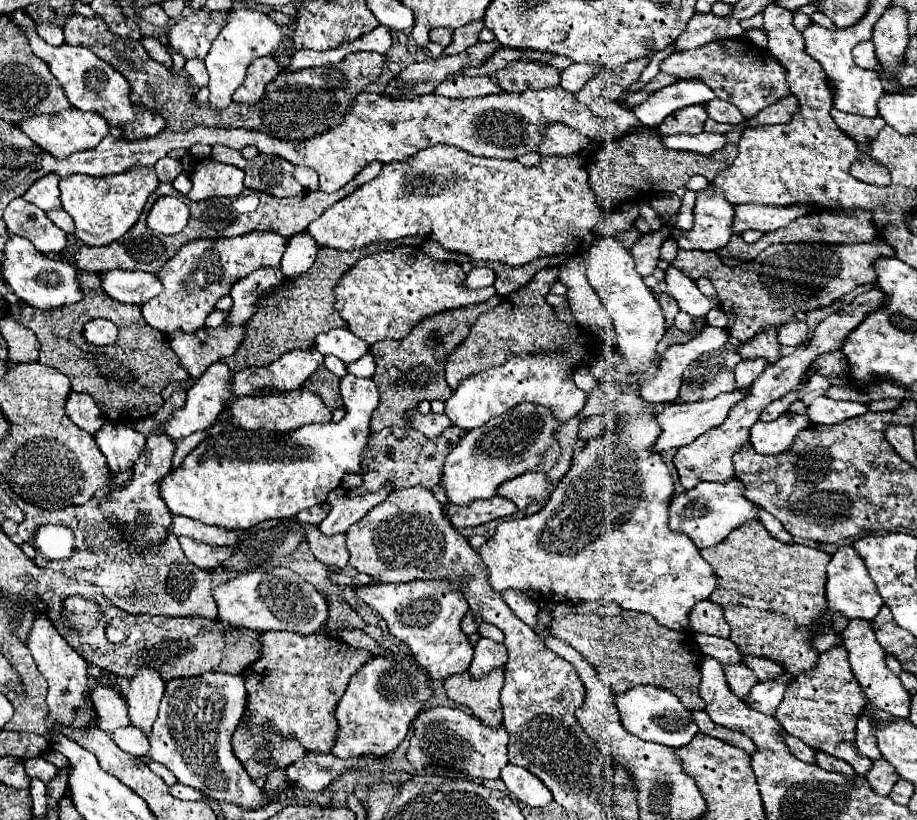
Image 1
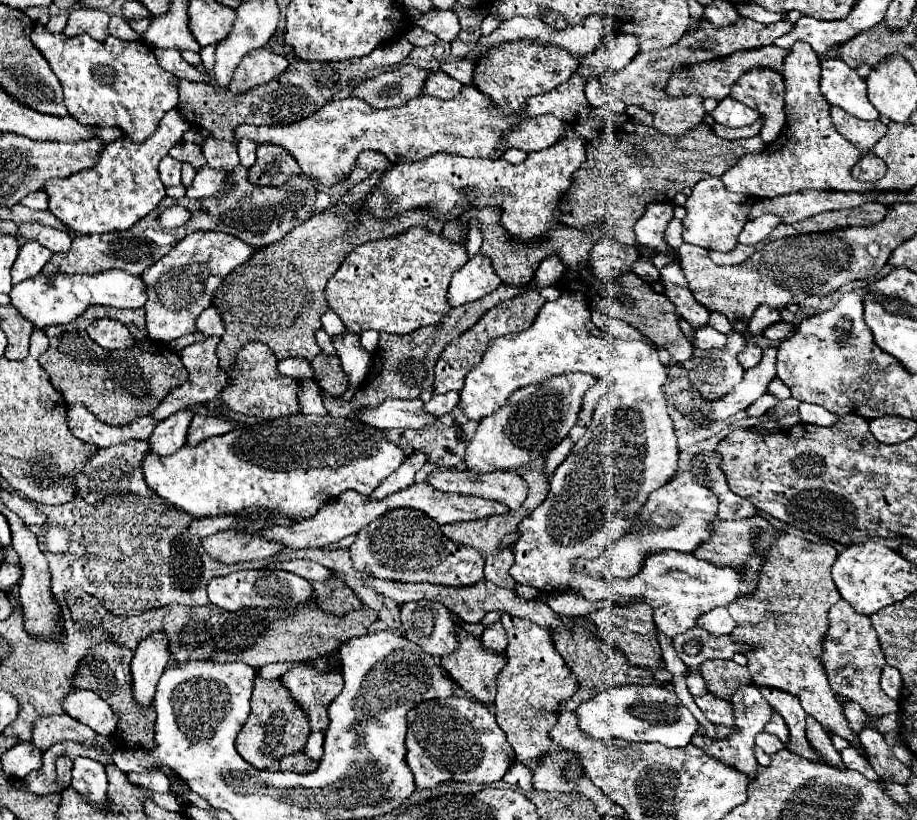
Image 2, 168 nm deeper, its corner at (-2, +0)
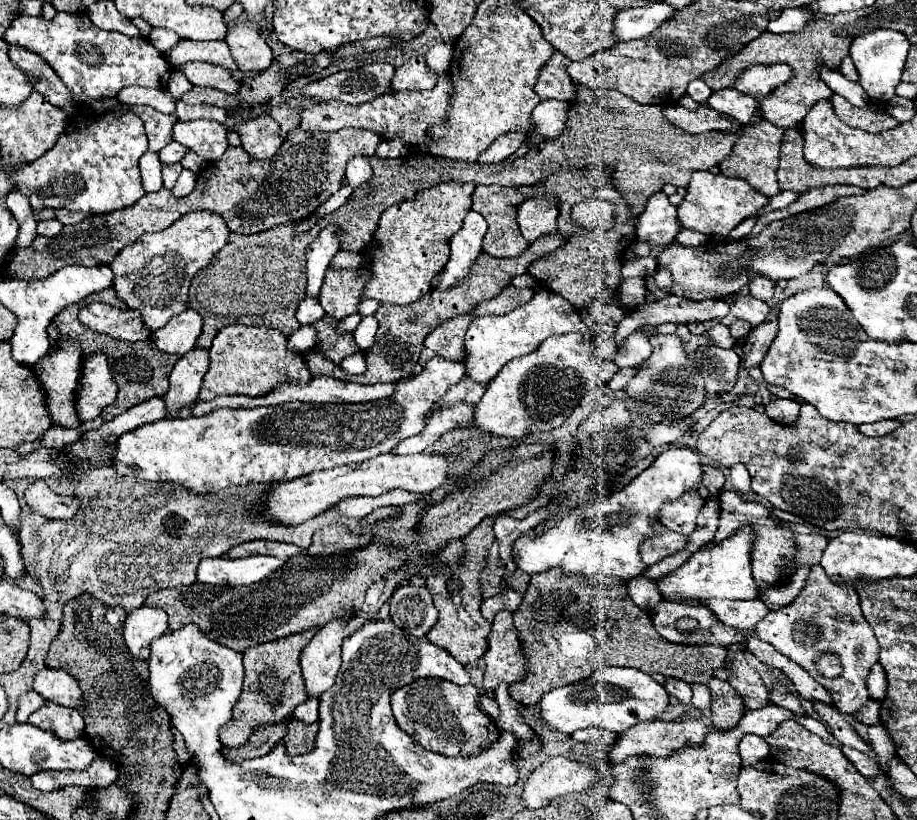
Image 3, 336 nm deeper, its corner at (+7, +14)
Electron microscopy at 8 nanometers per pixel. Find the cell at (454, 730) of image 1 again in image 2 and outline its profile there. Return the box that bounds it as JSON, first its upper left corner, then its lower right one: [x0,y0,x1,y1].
[407,697,515,787]

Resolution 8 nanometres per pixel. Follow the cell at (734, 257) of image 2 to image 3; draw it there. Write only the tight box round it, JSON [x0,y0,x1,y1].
[750,185,864,235]

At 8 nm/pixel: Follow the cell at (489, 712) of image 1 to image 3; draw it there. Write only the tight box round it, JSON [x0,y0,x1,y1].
[426,517,494,665]

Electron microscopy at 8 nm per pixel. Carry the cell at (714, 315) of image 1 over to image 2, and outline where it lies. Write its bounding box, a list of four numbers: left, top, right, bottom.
[685,333,745,399]

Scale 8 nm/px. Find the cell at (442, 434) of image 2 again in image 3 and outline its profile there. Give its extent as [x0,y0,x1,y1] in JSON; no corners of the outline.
[438,375,486,407]

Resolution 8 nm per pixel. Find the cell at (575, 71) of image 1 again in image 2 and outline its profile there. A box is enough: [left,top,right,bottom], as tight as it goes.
[575,35,639,81]

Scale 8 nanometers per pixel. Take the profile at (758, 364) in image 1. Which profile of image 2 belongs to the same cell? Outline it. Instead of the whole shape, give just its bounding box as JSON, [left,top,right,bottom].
[739,345,763,369]

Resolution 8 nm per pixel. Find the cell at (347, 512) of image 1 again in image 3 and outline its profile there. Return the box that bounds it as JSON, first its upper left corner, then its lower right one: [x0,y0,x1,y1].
[394,403,474,455]

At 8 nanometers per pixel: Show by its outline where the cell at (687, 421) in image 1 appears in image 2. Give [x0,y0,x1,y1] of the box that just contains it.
[707,347,777,421]

